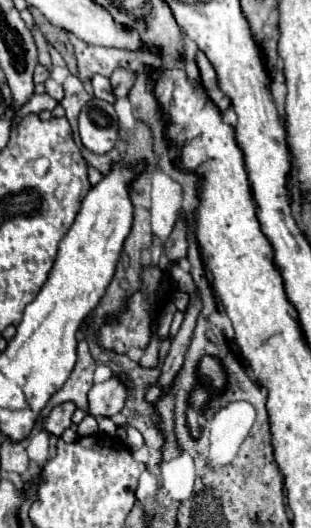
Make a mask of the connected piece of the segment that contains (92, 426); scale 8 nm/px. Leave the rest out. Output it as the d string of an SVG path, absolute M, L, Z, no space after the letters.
M88 414L80 424L78 424L78 436L92 436L98 432L98 424L96 420Z

